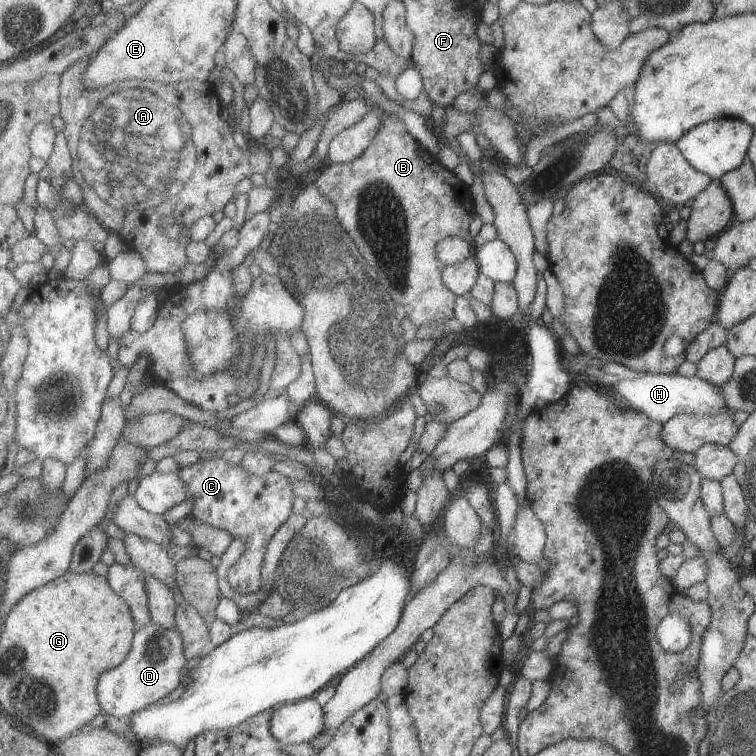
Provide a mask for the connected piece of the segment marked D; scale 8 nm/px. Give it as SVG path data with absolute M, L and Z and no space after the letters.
M155 622L142 625L136 632L132 652L127 660L117 668L105 671L98 682L98 697L102 706L102 712L108 716L123 717L133 716L138 710L146 709L153 703L158 703L165 696L169 696L181 682L181 670L188 666L187 655L184 651L184 638L178 629L159 626Z

